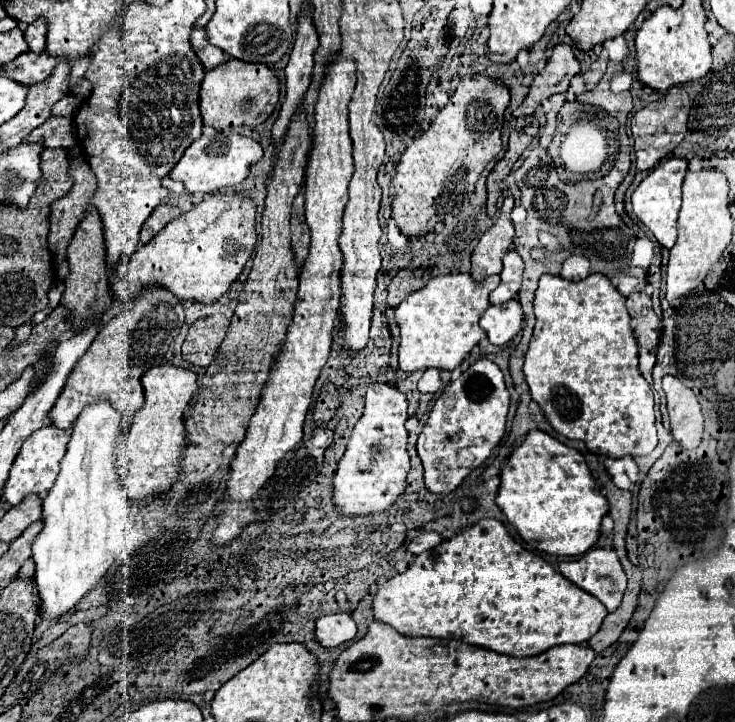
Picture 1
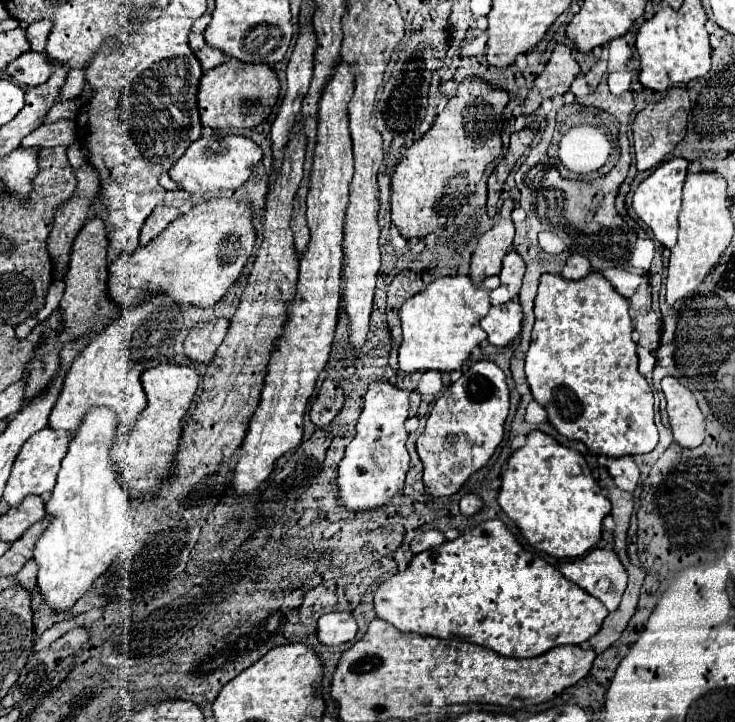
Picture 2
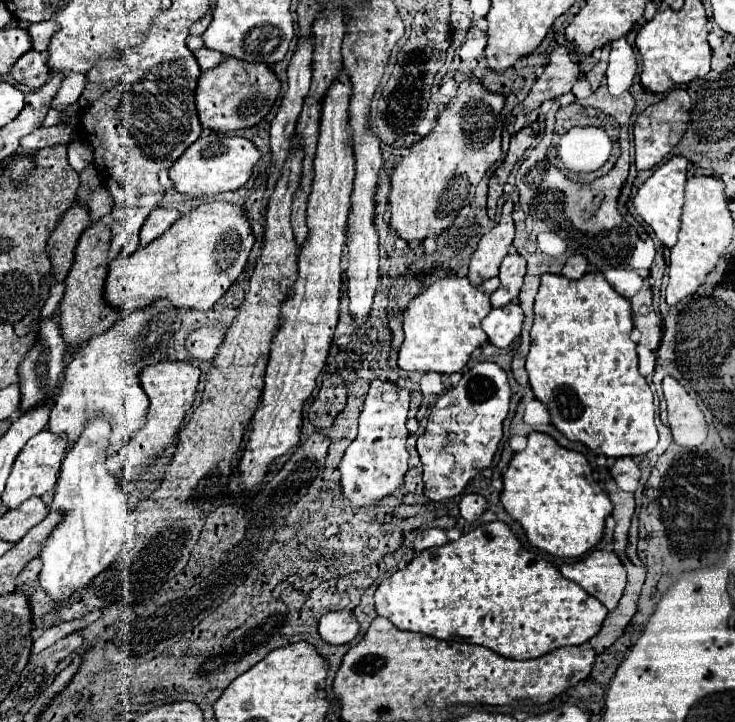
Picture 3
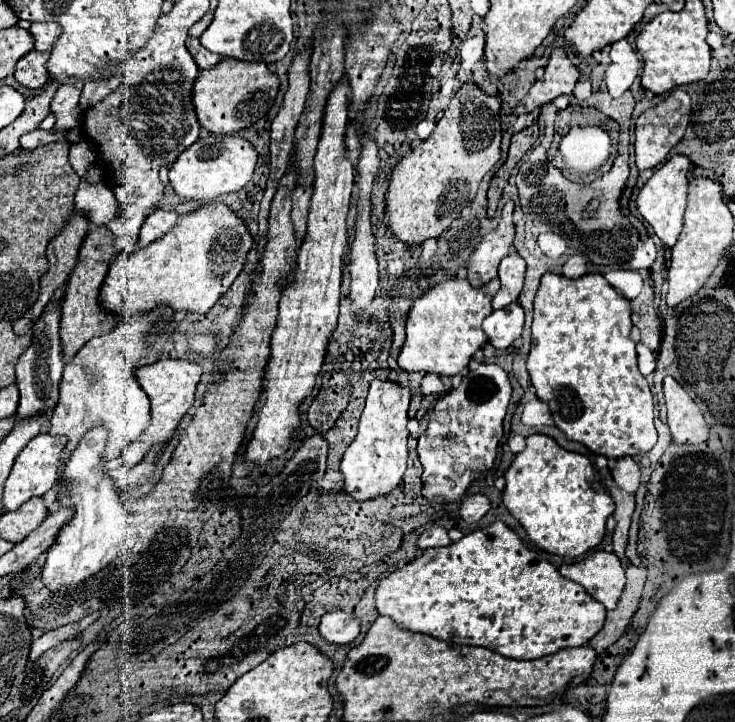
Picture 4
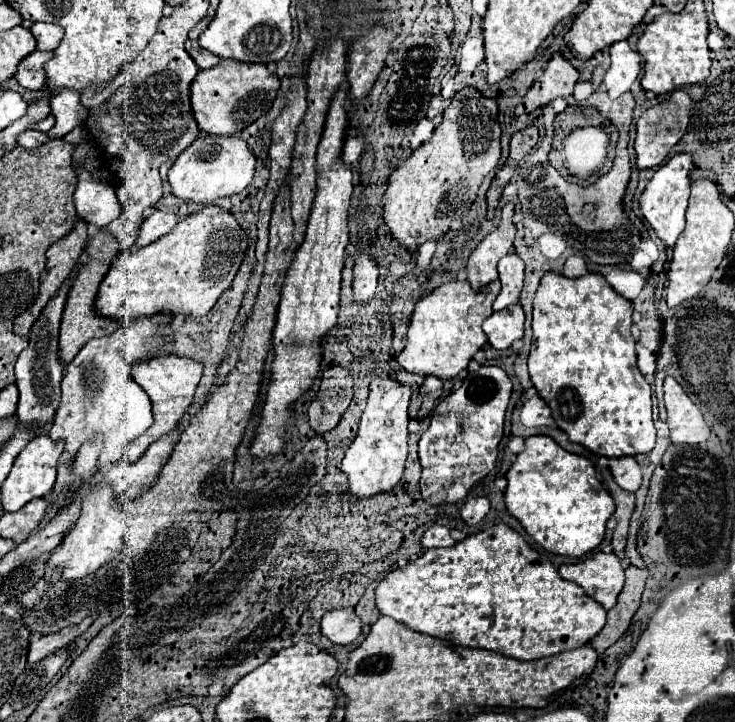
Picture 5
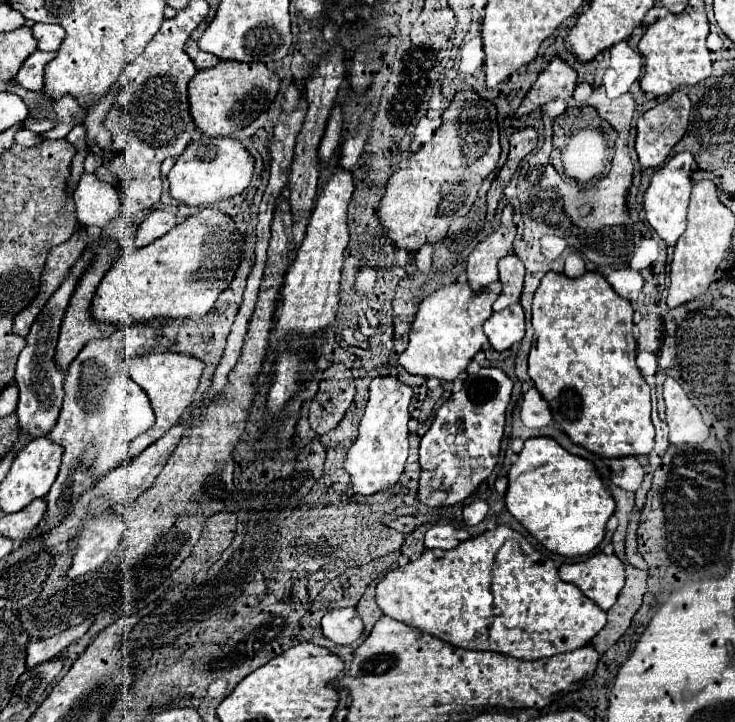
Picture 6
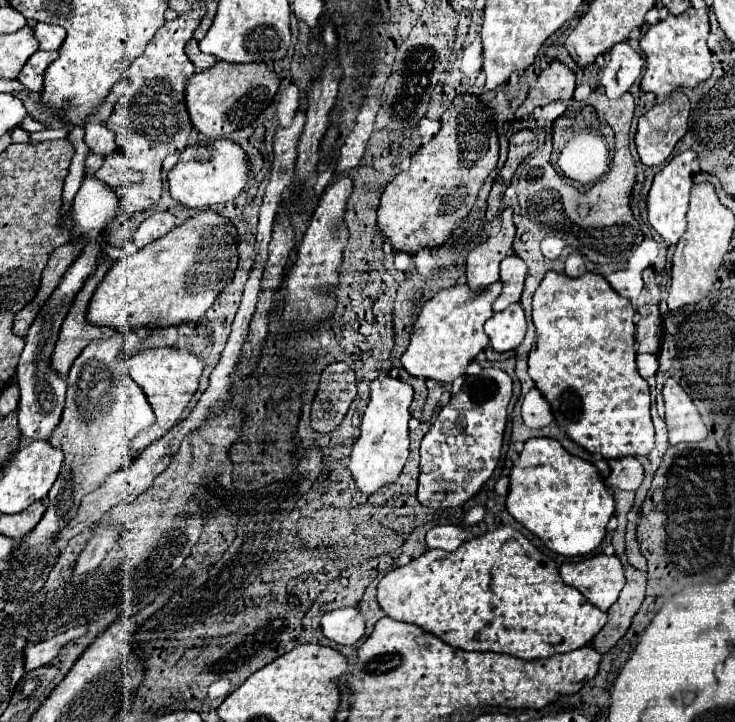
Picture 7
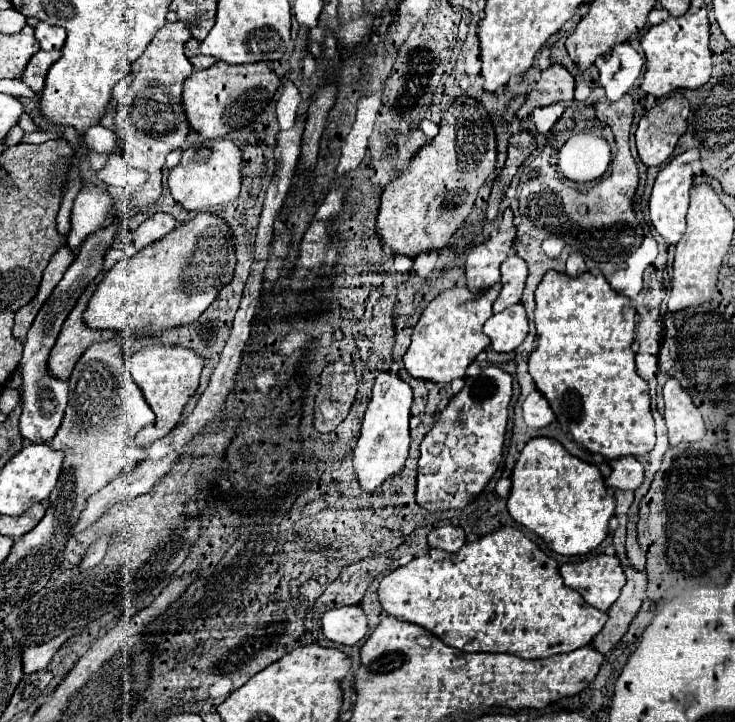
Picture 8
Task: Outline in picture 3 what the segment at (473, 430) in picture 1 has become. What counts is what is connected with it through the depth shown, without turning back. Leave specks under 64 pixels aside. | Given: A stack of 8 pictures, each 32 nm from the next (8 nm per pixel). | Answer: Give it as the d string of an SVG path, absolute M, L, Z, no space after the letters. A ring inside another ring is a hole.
M480 362L474 368L470 368L462 380L458 382L458 386L446 390L438 402L434 404L430 418L428 418L428 426L426 432L418 438L418 454L420 454L420 462L424 466L424 494L432 500L432 502L440 502L440 500L448 500L454 498L458 494L462 494L462 490L466 488L466 484L484 468L488 468L492 464L492 458L498 450L498 444L502 440L502 422L508 414L508 402L510 402L510 384L508 384L508 376L506 372L492 362Z

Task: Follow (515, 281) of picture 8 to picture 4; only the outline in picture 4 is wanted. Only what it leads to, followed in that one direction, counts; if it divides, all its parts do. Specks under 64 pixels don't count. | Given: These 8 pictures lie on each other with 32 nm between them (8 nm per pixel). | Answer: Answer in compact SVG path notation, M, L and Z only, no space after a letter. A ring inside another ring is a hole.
M516 252L502 258L502 262L498 266L502 288L498 290L498 294L492 300L494 310L500 310L500 308L518 300L520 290L522 290L522 282L524 282L524 272L526 272L526 264Z

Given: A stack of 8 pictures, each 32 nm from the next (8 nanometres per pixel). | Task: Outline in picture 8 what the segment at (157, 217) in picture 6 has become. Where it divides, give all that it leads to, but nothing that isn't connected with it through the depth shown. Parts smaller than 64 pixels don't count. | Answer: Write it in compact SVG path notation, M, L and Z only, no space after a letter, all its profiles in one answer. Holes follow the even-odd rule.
M154 214L150 218L146 218L136 230L134 230L134 240L132 244L136 246L136 250L146 248L152 242L158 242L160 238L164 238L168 232L172 232L178 226L178 222L170 216L170 214Z

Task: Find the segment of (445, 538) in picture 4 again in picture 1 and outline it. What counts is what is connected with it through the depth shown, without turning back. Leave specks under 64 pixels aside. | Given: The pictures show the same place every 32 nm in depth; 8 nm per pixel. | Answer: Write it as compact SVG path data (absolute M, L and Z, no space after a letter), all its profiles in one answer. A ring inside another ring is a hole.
M420 532L410 544L408 544L408 552L412 552L414 556L416 554L422 554L434 546L438 546L442 542L442 536L438 532Z

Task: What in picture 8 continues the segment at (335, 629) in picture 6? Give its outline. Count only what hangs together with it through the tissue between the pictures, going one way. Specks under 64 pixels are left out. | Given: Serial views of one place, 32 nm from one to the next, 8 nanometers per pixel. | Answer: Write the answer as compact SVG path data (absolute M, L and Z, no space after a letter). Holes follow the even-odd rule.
M342 606L322 616L322 632L336 644L354 646L368 632L368 618L360 606Z

